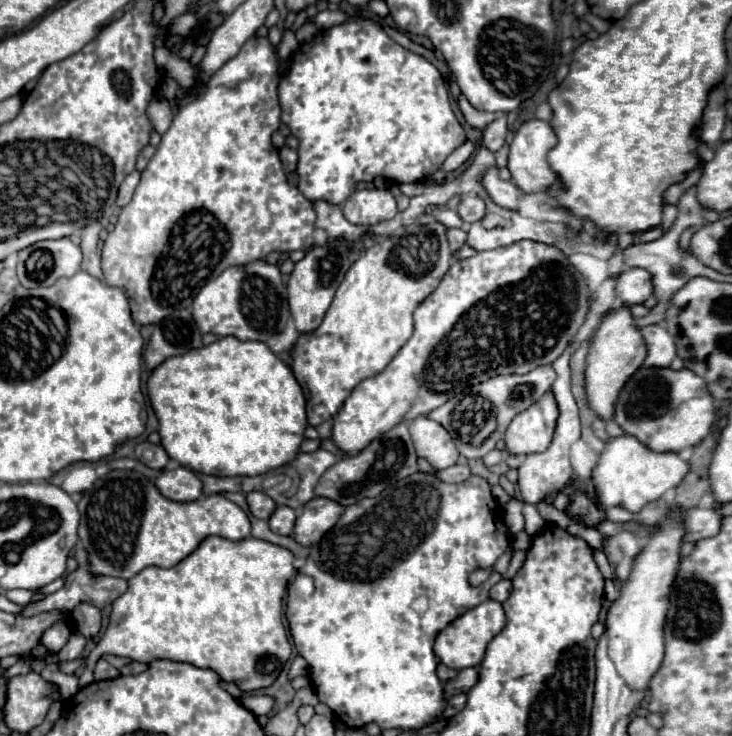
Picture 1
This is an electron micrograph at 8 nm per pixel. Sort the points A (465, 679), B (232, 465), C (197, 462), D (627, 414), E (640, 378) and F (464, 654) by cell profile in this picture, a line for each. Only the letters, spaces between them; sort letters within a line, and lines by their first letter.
A
B C
D E
F

